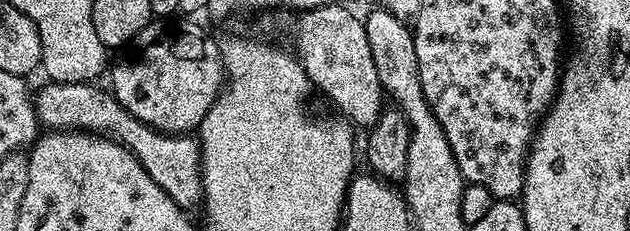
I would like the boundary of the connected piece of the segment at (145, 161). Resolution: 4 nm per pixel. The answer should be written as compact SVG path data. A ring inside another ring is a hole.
M45 81L44 91L35 95L34 105L36 117L48 130L87 130L90 134L102 134L106 138L112 138L115 142L121 142L127 150L131 150L134 157L140 161L142 168L174 200L185 212L191 211L191 206L199 207L202 202L204 189L200 183L200 143L195 137L188 134L164 134L161 130L148 126L145 122L139 122L117 100L115 94L107 89L99 90L92 82L53 82Z

